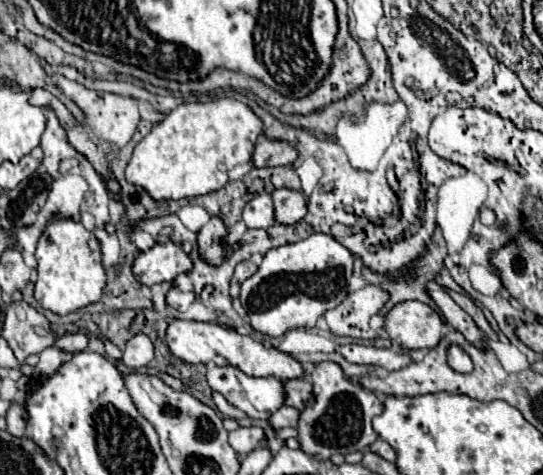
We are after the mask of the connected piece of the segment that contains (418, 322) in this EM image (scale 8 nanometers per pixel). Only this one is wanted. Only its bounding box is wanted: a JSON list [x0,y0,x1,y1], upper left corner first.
[384,301,442,349]

